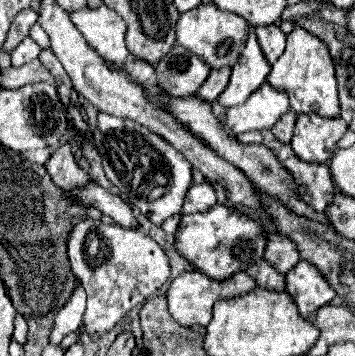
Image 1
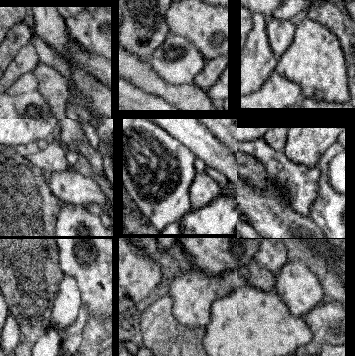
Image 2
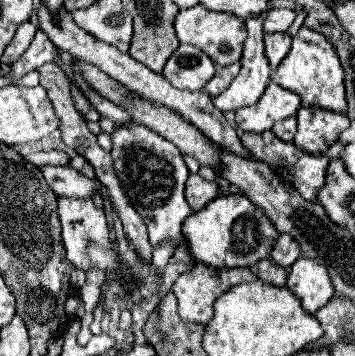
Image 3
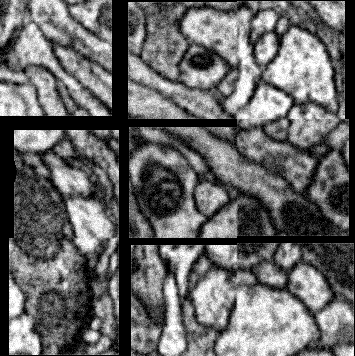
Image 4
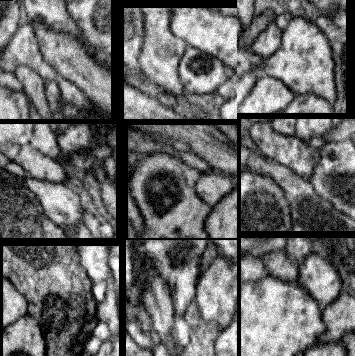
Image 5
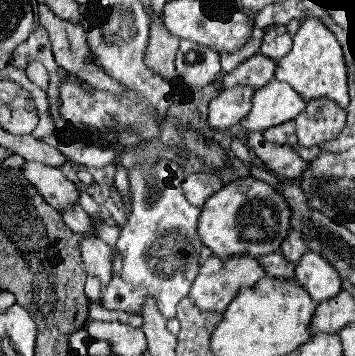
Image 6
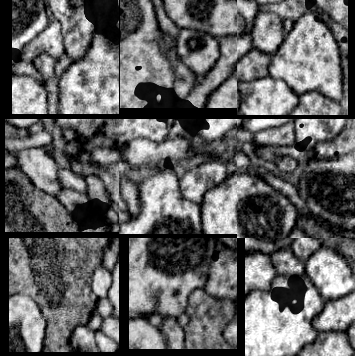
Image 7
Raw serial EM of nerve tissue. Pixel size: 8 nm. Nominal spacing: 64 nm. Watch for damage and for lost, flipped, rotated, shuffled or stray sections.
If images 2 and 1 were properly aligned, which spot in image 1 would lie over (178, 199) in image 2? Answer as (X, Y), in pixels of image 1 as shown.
(174, 202)

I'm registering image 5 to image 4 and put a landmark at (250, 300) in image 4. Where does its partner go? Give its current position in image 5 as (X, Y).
(257, 296)

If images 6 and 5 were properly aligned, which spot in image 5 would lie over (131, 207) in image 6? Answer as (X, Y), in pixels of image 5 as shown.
(141, 214)

